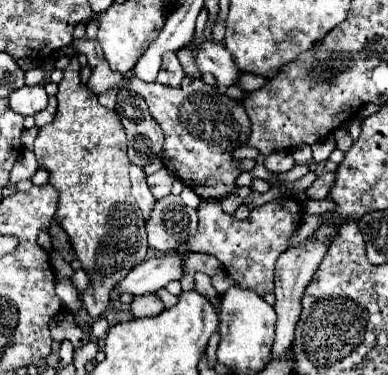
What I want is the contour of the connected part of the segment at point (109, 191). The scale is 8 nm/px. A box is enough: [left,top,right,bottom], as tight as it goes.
[33,57,149,319]

